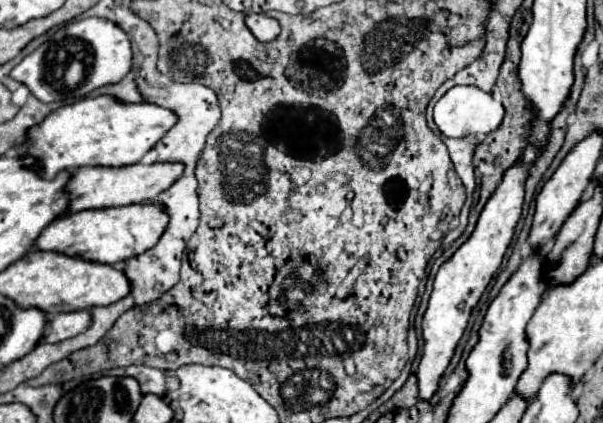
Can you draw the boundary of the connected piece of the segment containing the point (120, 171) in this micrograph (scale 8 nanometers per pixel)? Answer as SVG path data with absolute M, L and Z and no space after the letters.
M153 162L153 164L131 164L131 166L85 166L79 168L77 174L69 180L69 212L85 210L85 208L109 208L109 206L125 206L133 202L155 202L157 196L167 190L179 176L183 174L183 162Z

